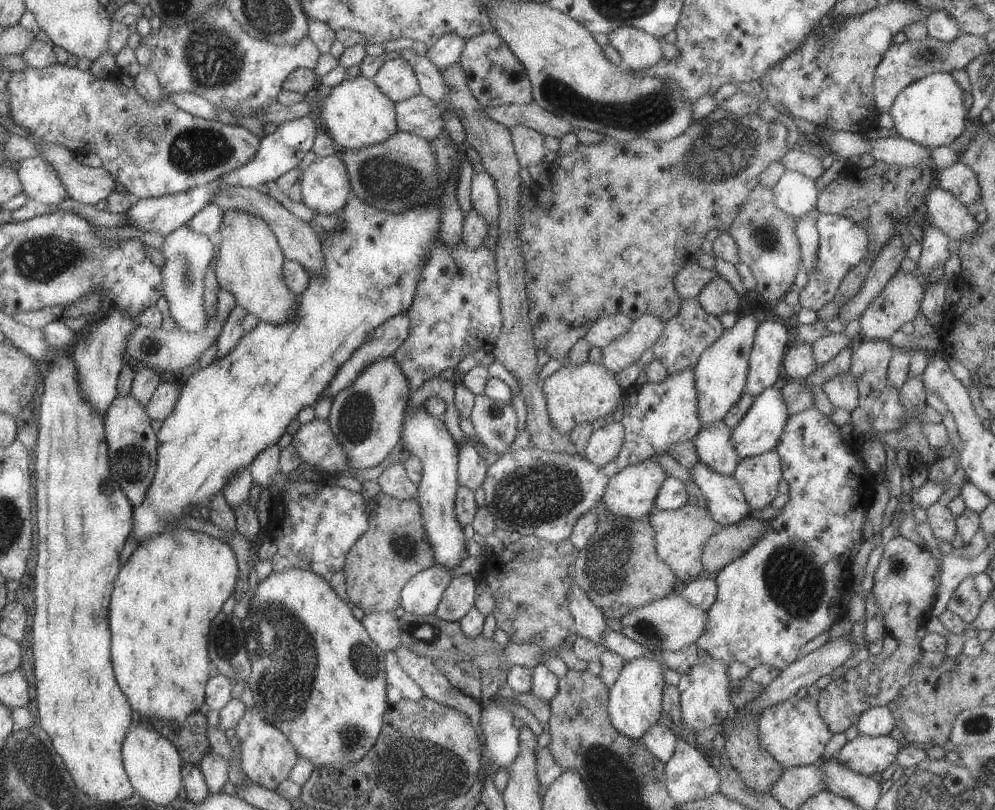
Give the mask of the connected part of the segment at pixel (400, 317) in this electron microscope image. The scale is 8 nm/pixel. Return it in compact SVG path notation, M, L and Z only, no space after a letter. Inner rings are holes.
M407 311L400 312L385 320L383 326L379 326L375 336L371 336L371 342L364 342L352 352L349 360L346 360L336 370L328 388L323 392L323 397L337 394L371 361L393 354L394 350L407 338L409 325Z

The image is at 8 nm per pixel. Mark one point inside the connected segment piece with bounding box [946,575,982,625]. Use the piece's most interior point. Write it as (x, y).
(964, 602)

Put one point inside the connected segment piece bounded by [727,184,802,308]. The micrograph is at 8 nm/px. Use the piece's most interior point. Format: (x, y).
(764, 235)

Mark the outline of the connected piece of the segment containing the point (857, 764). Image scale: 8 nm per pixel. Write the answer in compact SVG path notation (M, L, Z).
M858 734L841 747L836 757L851 770L871 776L883 772L894 762L902 746L902 743L895 741L890 735L868 737Z

